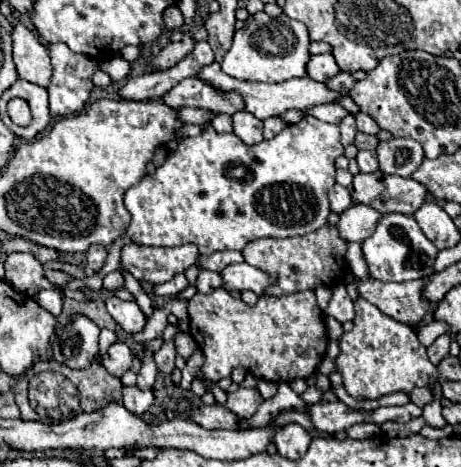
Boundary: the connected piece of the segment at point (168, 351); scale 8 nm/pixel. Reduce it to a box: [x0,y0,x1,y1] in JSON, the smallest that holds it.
[154,339,176,375]

